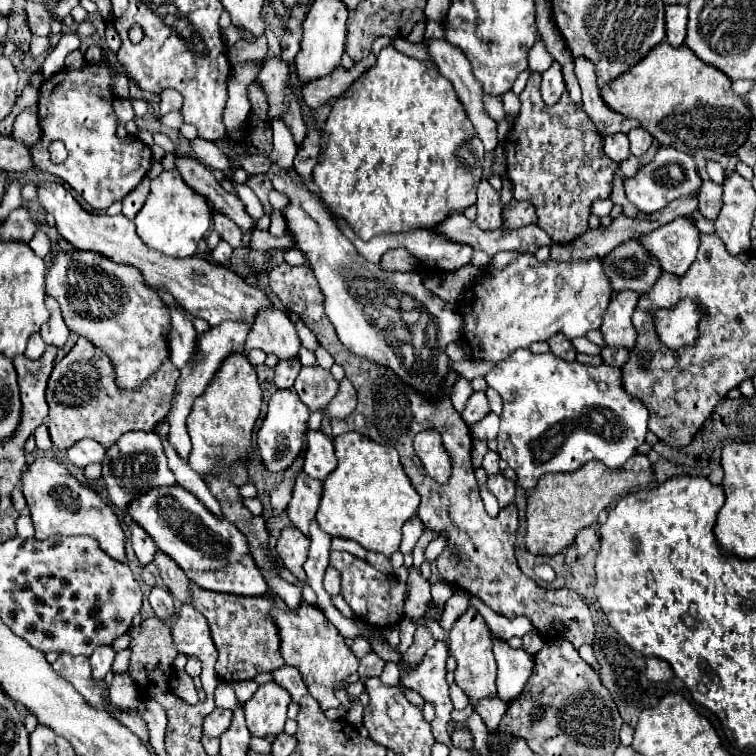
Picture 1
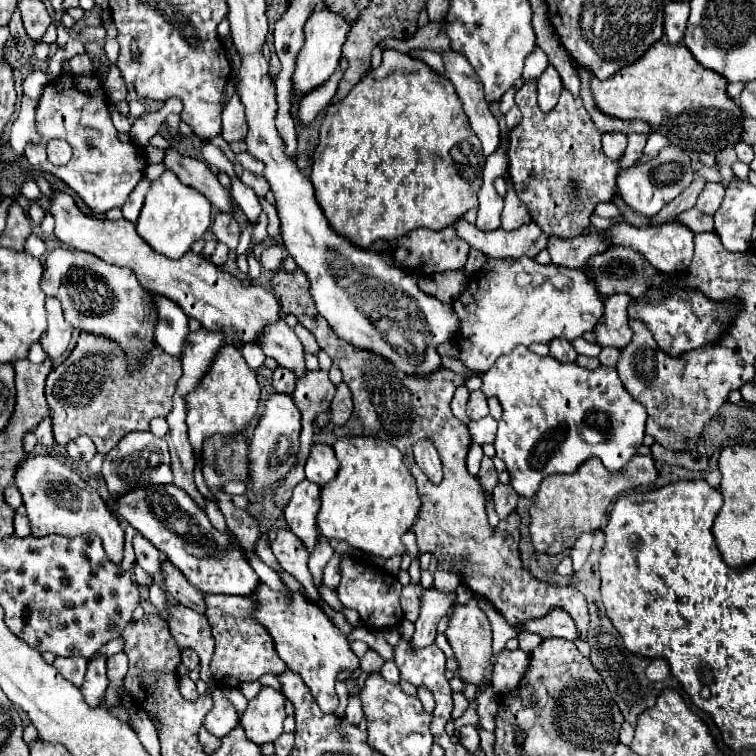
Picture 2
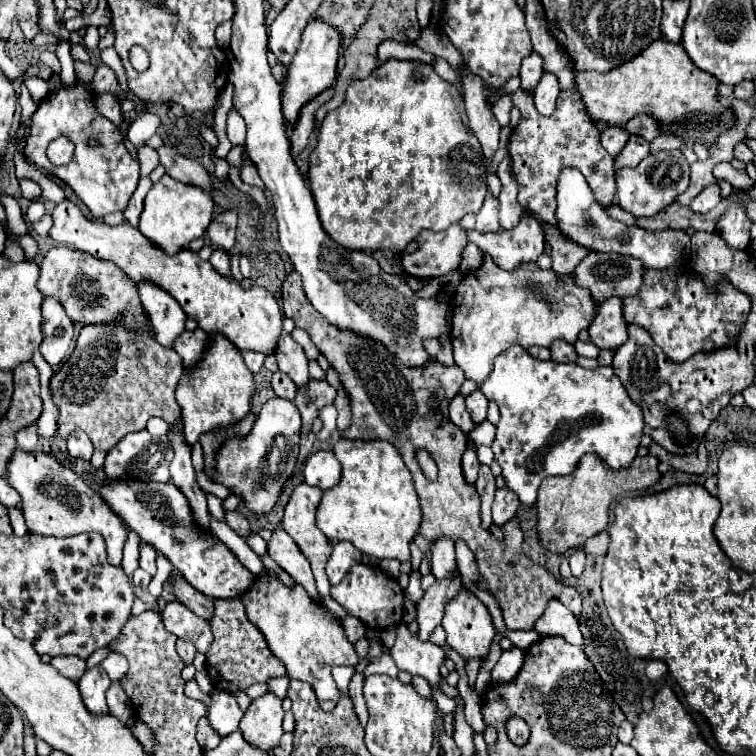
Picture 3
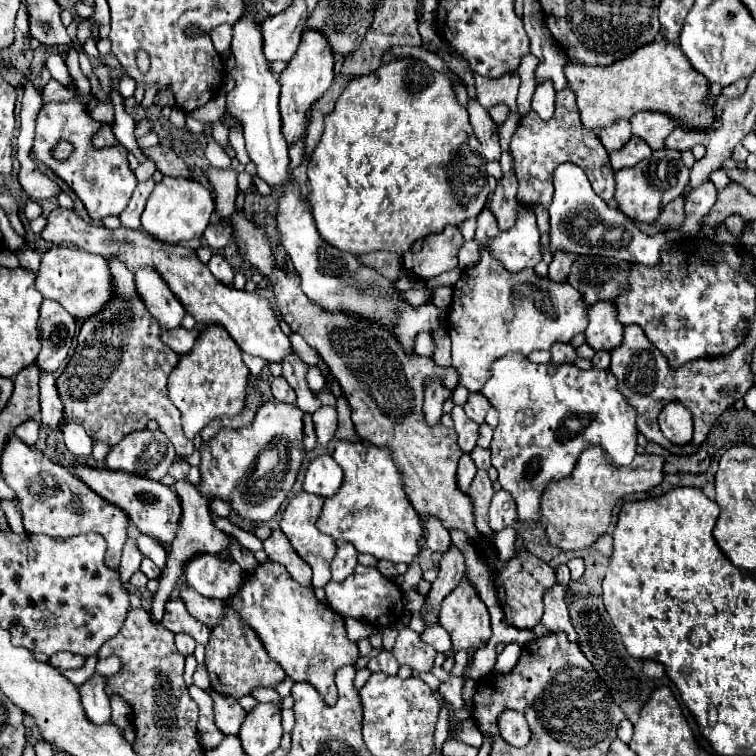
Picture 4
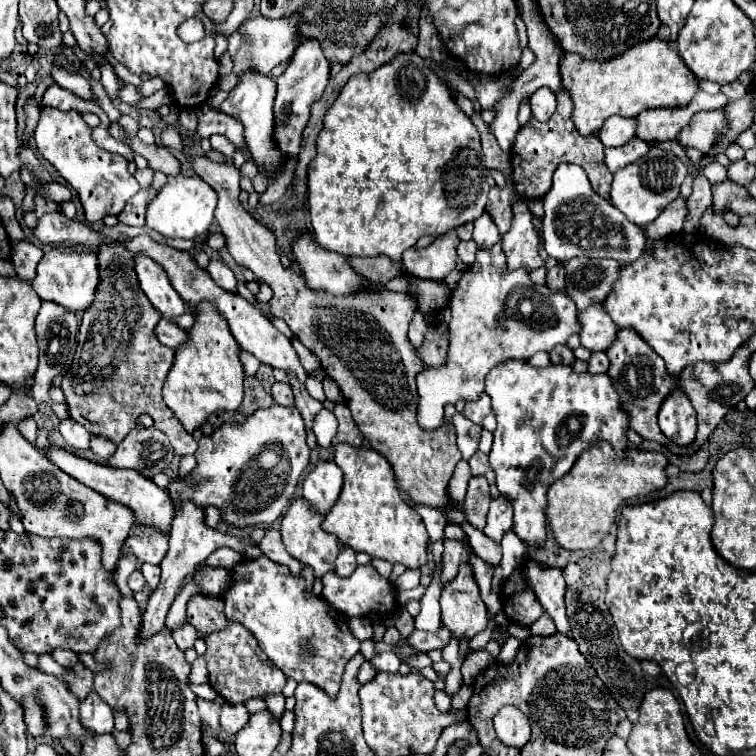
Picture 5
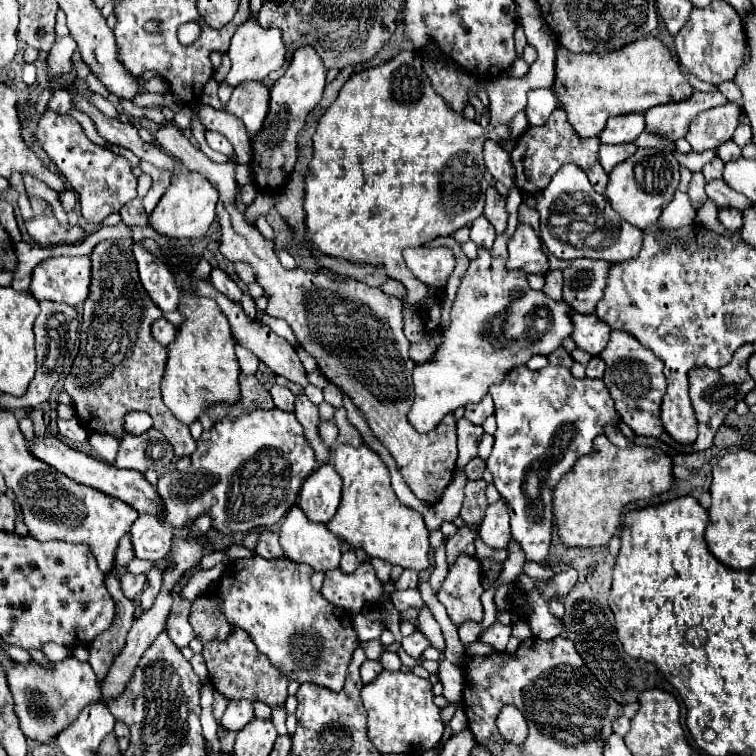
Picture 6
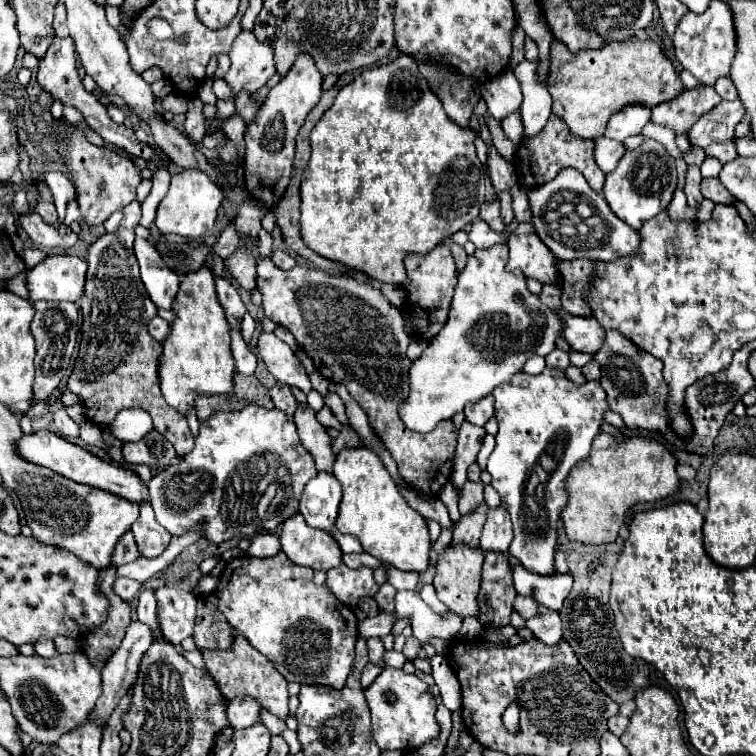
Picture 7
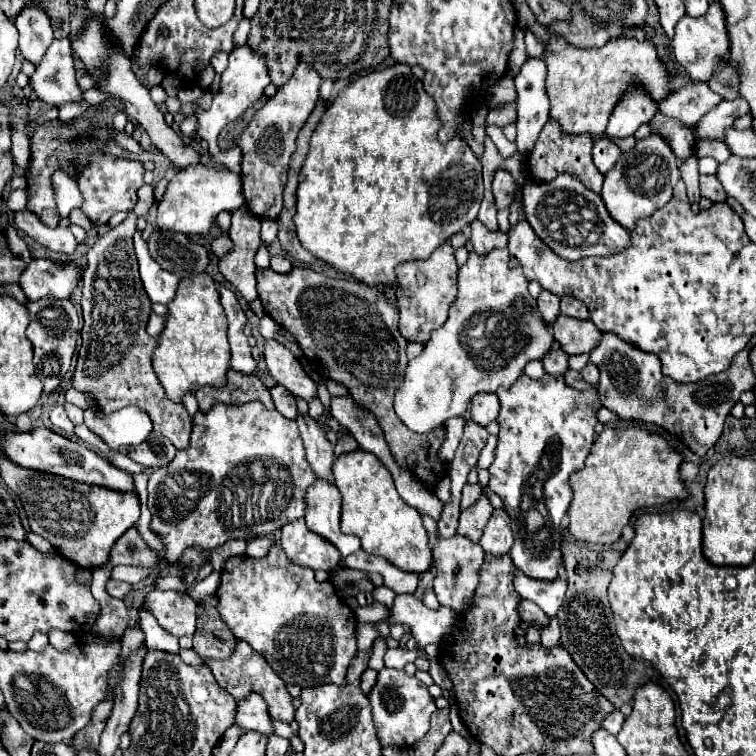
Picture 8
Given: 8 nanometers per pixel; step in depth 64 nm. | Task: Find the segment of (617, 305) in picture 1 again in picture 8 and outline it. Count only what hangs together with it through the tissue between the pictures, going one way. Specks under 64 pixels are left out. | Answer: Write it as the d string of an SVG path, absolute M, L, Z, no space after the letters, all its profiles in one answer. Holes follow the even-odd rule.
M564 314L556 318L552 332L566 354L590 354L602 340L602 332L592 320L576 320Z

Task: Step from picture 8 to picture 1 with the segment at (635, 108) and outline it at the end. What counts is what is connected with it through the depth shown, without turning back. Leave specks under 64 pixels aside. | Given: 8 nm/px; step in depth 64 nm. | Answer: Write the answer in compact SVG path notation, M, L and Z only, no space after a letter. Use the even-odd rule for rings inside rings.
M612 134L612 136L604 136L604 152L608 158L612 158L614 162L622 162L630 156L630 144L628 144L628 136L626 134Z

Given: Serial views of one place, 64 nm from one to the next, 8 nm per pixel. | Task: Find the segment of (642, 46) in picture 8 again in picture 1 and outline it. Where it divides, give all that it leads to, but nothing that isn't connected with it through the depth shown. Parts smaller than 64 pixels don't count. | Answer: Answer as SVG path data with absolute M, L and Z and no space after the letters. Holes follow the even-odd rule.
M660 42L640 64L632 66L628 72L618 76L612 84L602 88L600 94L612 110L620 112L626 118L640 120L640 124L662 146L674 146L682 152L688 152L688 156L696 160L720 162L722 156L730 158L740 146L744 146L752 128L752 112L748 112L748 104L744 104L744 98L732 92L730 84L732 82L728 80L728 76L724 76L718 68L704 64L700 58L694 56L688 46L682 44L680 48L674 48L668 42Z

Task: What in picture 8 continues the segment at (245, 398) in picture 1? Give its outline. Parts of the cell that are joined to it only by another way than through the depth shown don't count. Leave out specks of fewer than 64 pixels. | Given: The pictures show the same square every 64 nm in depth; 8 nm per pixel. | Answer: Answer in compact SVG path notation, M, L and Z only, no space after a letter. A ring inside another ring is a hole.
M202 272L200 276L182 280L176 292L176 298L168 304L170 316L166 318L166 326L164 332L160 334L158 340L158 348L154 352L154 372L160 380L160 384L164 386L164 392L168 396L168 400L180 404L184 394L194 394L196 388L202 386L214 386L214 388L222 388L224 380L228 380L228 370L230 370L230 344L228 344L228 336L226 336L226 314L220 306L220 296L218 296L218 286L214 282L214 278L208 272Z

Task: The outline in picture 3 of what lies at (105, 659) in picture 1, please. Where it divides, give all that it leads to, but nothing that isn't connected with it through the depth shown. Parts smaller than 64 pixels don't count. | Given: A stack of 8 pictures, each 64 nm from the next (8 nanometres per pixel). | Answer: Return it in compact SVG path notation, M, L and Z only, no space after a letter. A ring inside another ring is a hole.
M94 666L88 672L84 672L84 676L78 682L78 688L80 688L82 700L90 712L94 712L94 714L108 712L106 698L104 698L108 686L110 686L110 678L102 670L102 666Z

